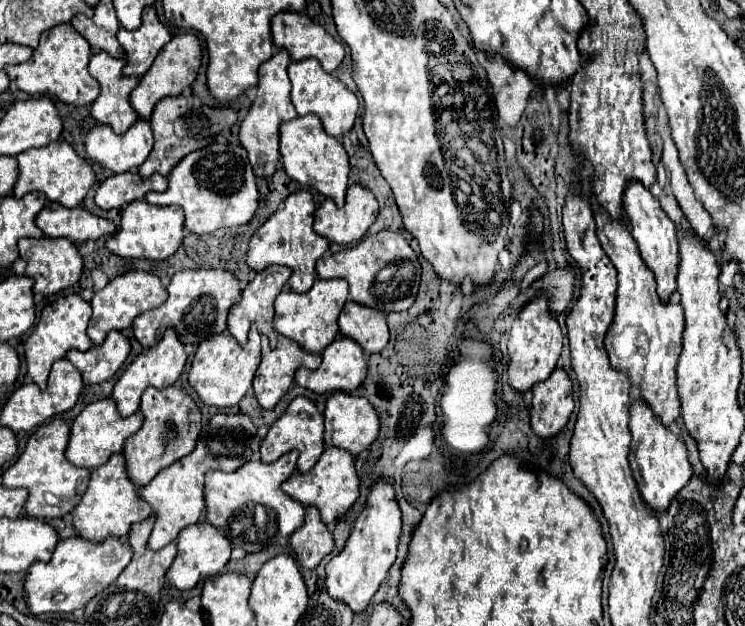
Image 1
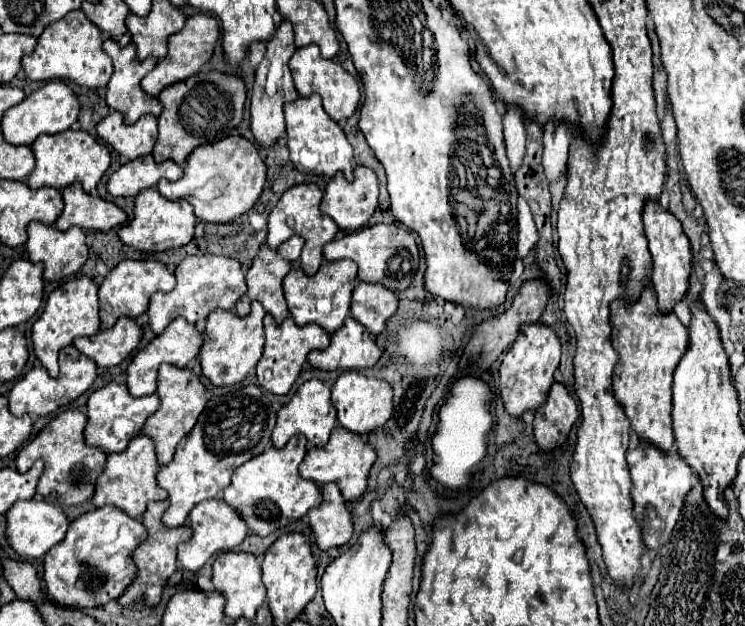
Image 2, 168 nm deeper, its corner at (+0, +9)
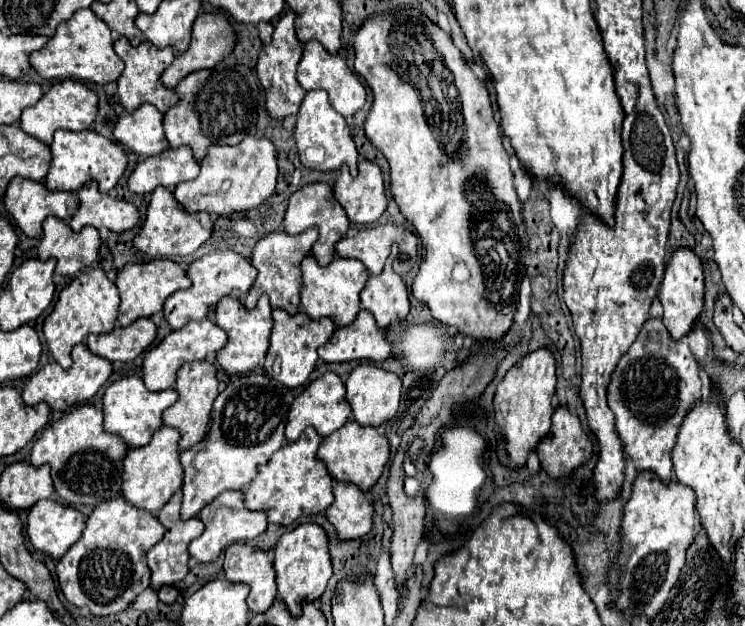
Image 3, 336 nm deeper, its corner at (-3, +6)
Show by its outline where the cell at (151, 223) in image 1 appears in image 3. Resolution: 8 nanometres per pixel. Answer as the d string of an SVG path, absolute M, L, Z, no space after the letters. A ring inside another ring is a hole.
M156 189L150 197L146 219L134 237L134 247L152 257L178 257L194 253L212 233L212 221L208 213L188 213L184 211L170 189Z

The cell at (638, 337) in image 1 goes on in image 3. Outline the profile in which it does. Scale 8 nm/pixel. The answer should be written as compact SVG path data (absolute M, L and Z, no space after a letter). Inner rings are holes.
M646 319L636 341L628 349L628 353L620 359L616 371L612 373L612 381L608 387L608 405L616 417L616 431L624 441L624 451L632 457L638 471L654 471L660 479L672 479L672 449L676 443L676 433L684 413L688 413L690 405L700 399L700 377L698 363L688 347L688 337L672 339L666 331L662 319Z

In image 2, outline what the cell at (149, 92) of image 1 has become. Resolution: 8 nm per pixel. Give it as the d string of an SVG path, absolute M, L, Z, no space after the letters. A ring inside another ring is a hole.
M193 14L191 18L187 18L183 30L169 38L169 54L163 60L159 60L157 66L143 78L143 82L141 82L143 90L147 94L151 94L151 96L159 96L159 92L163 88L197 74L201 70L201 66L211 60L217 40L219 40L219 24L217 24L217 20L213 16L209 16L209 14Z

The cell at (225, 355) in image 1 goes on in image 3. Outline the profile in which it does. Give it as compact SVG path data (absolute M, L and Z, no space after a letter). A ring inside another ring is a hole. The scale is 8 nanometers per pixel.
M222 297L216 307L216 323L220 329L226 331L228 341L226 345L216 353L218 365L228 373L228 375L244 375L258 367L268 351L268 339L270 339L270 329L272 329L272 315L270 315L270 301L268 297L260 297L258 305L252 311L246 311L244 305L238 299L232 297Z

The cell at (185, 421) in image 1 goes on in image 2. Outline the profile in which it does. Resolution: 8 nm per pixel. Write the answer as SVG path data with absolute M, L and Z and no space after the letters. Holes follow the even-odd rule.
M165 364L159 368L157 396L161 398L161 406L145 422L143 434L155 442L159 464L167 464L169 460L173 460L175 446L179 444L179 440L189 434L189 430L195 426L199 414L205 408L205 386L201 384L199 376L193 374L189 368L177 368L177 366Z

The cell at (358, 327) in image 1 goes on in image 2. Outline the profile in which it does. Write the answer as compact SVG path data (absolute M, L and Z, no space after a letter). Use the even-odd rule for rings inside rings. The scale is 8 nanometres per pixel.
M361 282L353 290L351 316L359 320L371 334L381 334L385 328L385 320L395 314L399 306L399 298L393 290L385 290L385 286Z

